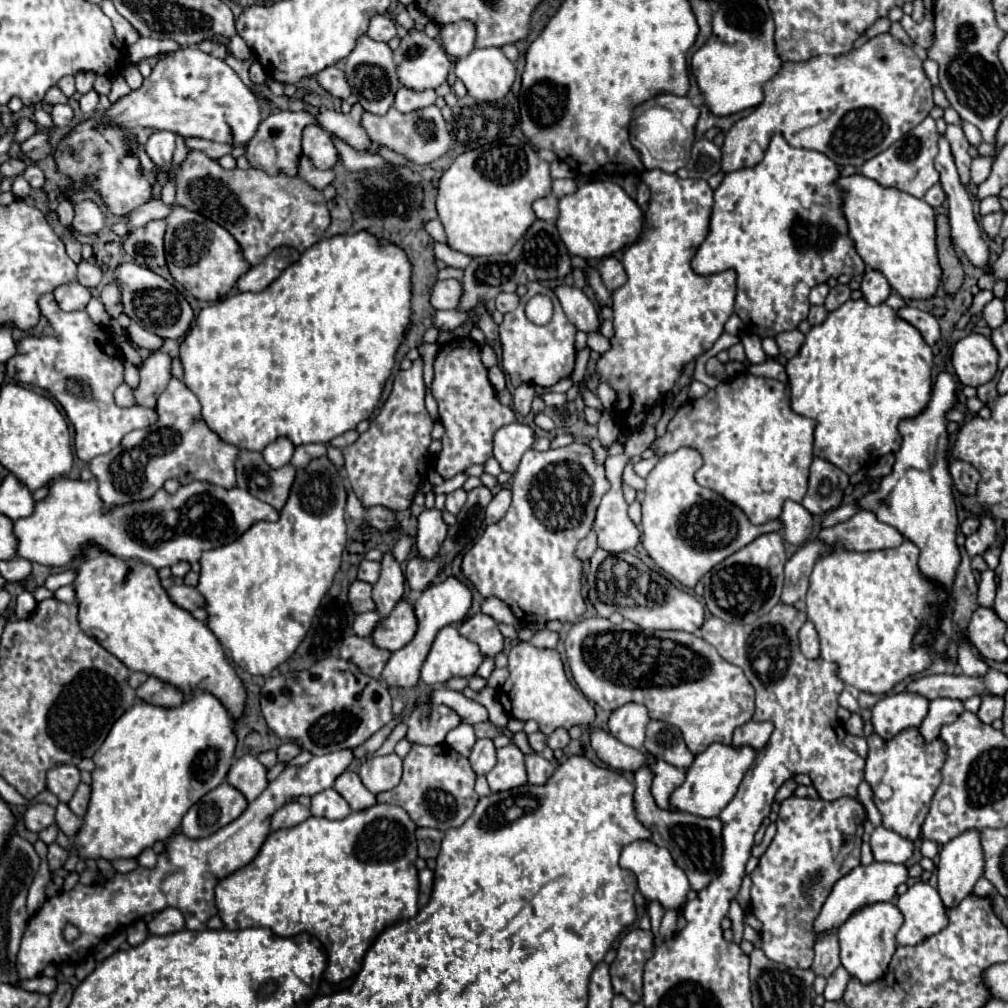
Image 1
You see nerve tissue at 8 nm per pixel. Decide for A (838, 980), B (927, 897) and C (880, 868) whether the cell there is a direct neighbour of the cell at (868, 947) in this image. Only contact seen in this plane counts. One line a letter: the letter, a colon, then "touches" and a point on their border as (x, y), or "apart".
A: touches (846, 971)
B: touches (902, 922)
C: touches (864, 907)

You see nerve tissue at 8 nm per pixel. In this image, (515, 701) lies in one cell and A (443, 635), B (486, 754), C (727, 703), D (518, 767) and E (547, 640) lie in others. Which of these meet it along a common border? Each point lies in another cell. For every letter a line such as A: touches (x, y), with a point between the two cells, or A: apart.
A: apart
B: apart
C: touches (583, 693)
D: apart
E: touches (539, 647)

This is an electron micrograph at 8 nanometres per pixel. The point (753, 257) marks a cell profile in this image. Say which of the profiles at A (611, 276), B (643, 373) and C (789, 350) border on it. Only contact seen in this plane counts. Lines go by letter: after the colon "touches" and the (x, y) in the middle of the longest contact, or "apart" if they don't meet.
A: apart
B: touches (718, 272)
C: touches (785, 331)

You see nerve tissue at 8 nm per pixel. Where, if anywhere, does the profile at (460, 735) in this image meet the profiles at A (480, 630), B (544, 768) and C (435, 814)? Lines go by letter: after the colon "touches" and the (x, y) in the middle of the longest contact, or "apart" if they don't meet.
A: apart
B: apart
C: touches (455, 750)

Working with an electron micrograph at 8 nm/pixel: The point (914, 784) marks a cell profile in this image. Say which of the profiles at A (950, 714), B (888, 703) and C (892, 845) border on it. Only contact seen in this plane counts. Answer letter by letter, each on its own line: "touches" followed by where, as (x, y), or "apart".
A: touches (923, 737)
B: touches (895, 735)
C: touches (897, 833)

